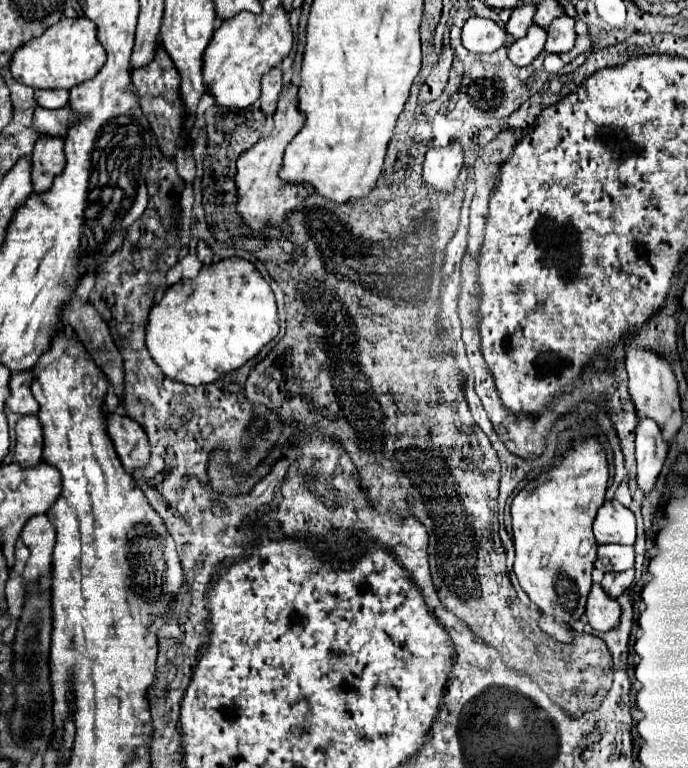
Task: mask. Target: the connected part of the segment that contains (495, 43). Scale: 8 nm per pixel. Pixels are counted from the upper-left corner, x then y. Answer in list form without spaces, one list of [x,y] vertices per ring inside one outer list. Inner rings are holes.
[[[470,17],[462,27],[462,45],[472,53],[494,53],[506,43],[506,31],[492,19]]]

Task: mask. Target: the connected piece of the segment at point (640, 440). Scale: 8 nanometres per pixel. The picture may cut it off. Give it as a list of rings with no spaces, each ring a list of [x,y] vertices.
[[[640,417],[636,423],[636,461],[638,487],[648,493],[664,465],[668,443],[662,439],[662,431],[654,419]]]

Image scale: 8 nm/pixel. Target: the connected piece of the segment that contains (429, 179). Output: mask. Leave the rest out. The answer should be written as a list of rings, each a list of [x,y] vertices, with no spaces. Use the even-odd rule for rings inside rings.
[[[450,141],[444,147],[432,145],[426,151],[422,179],[434,189],[450,191],[456,185],[462,163],[464,163],[464,149],[458,141]]]

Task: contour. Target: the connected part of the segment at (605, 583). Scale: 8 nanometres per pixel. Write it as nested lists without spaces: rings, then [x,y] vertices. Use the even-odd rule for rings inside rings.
[[[628,569],[628,571],[622,571],[622,573],[606,573],[604,579],[602,579],[602,587],[604,591],[610,595],[610,597],[618,597],[622,595],[624,589],[628,589],[628,585],[634,581],[634,569]]]

